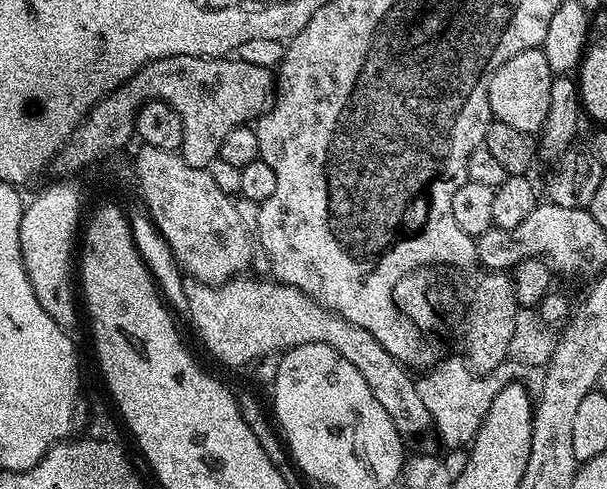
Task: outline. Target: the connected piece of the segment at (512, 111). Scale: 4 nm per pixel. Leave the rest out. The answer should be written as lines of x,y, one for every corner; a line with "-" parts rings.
543,47
514,54
514,58
503,64
494,74
494,78
490,78
490,110
493,117
506,122
506,126
515,126
523,132
539,133
548,121
553,79
554,73
550,70
550,62
546,62

